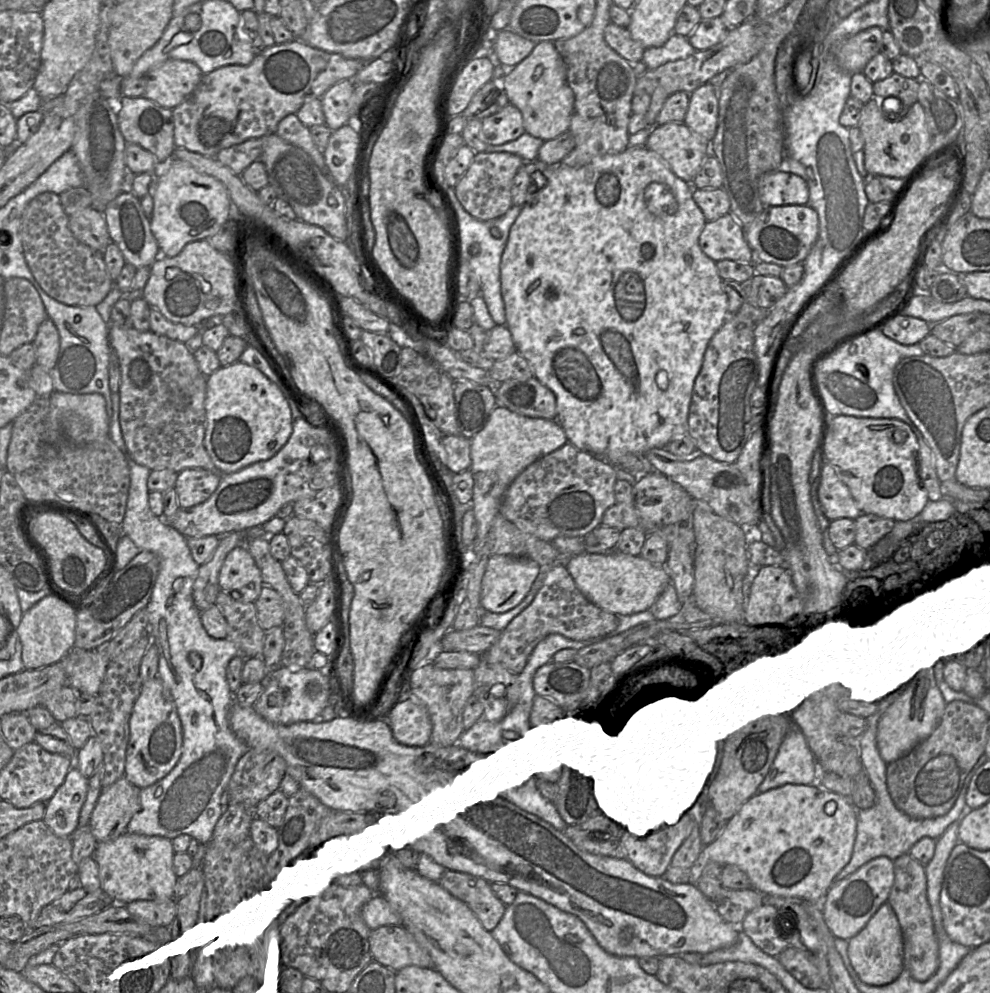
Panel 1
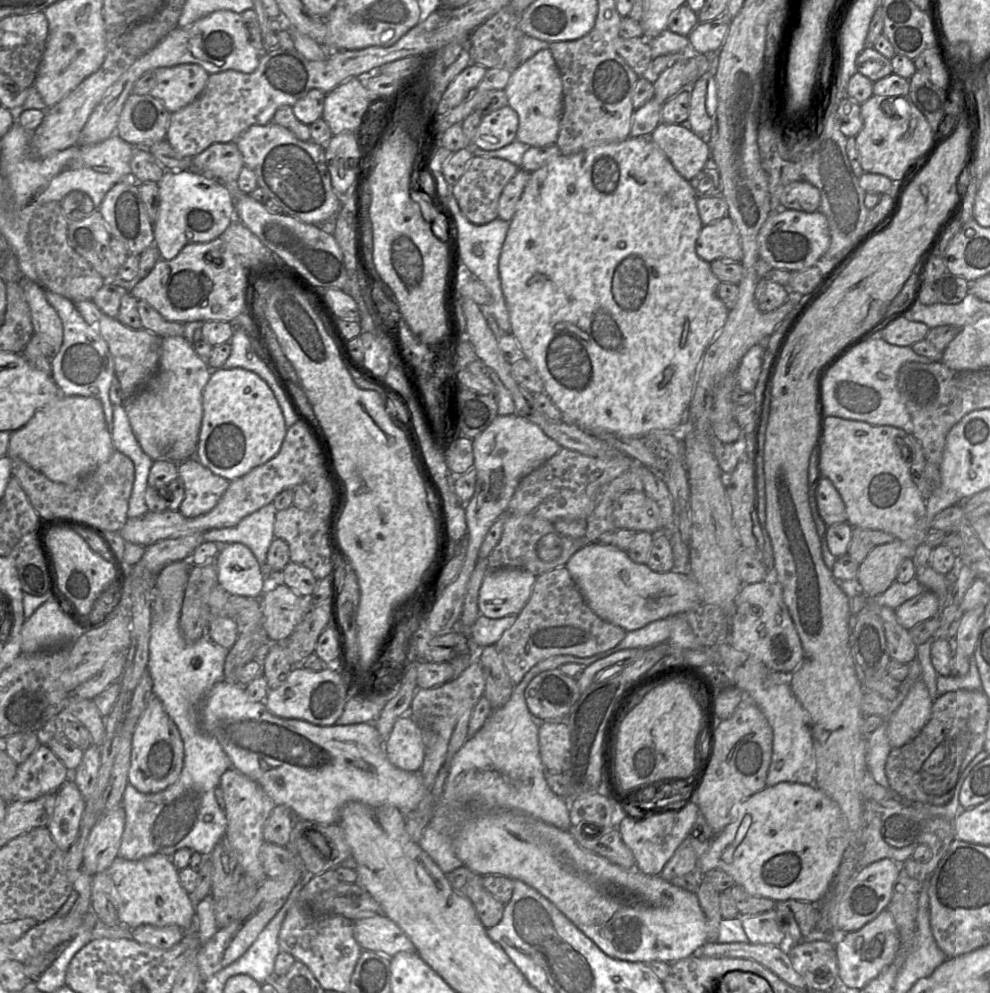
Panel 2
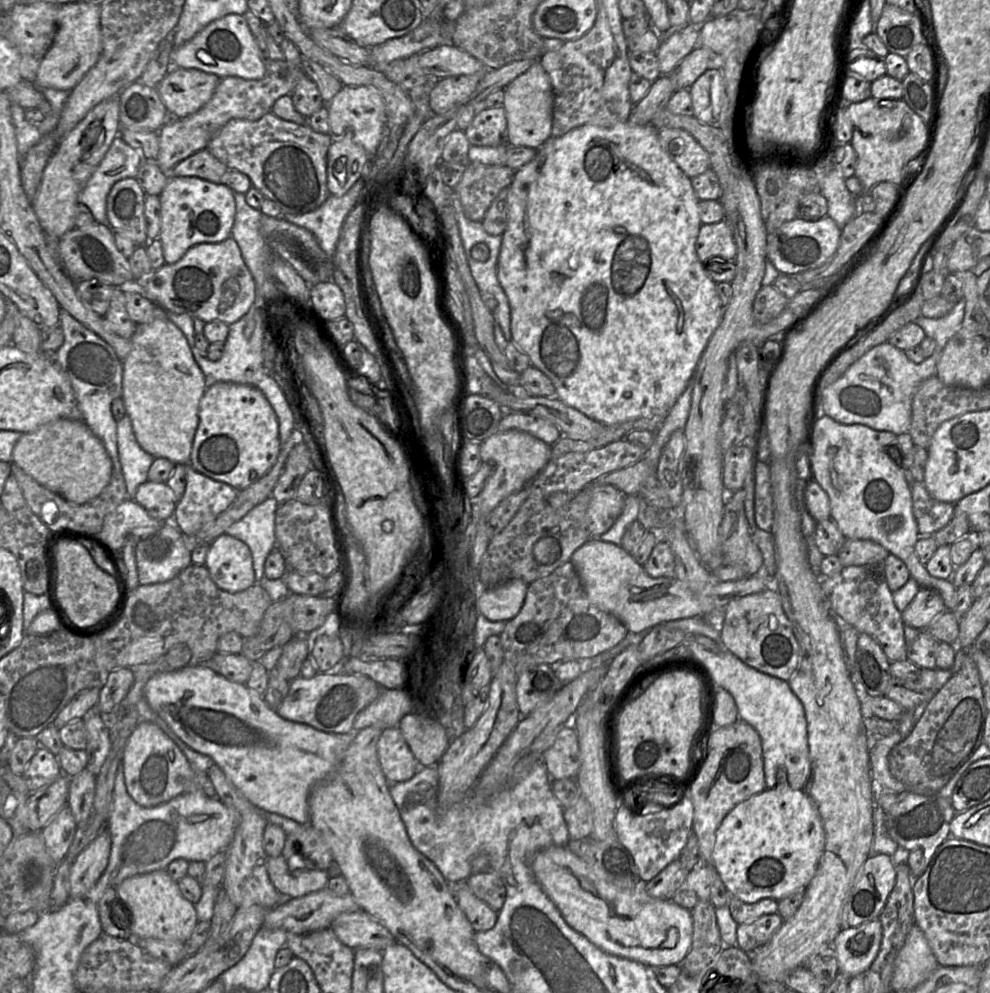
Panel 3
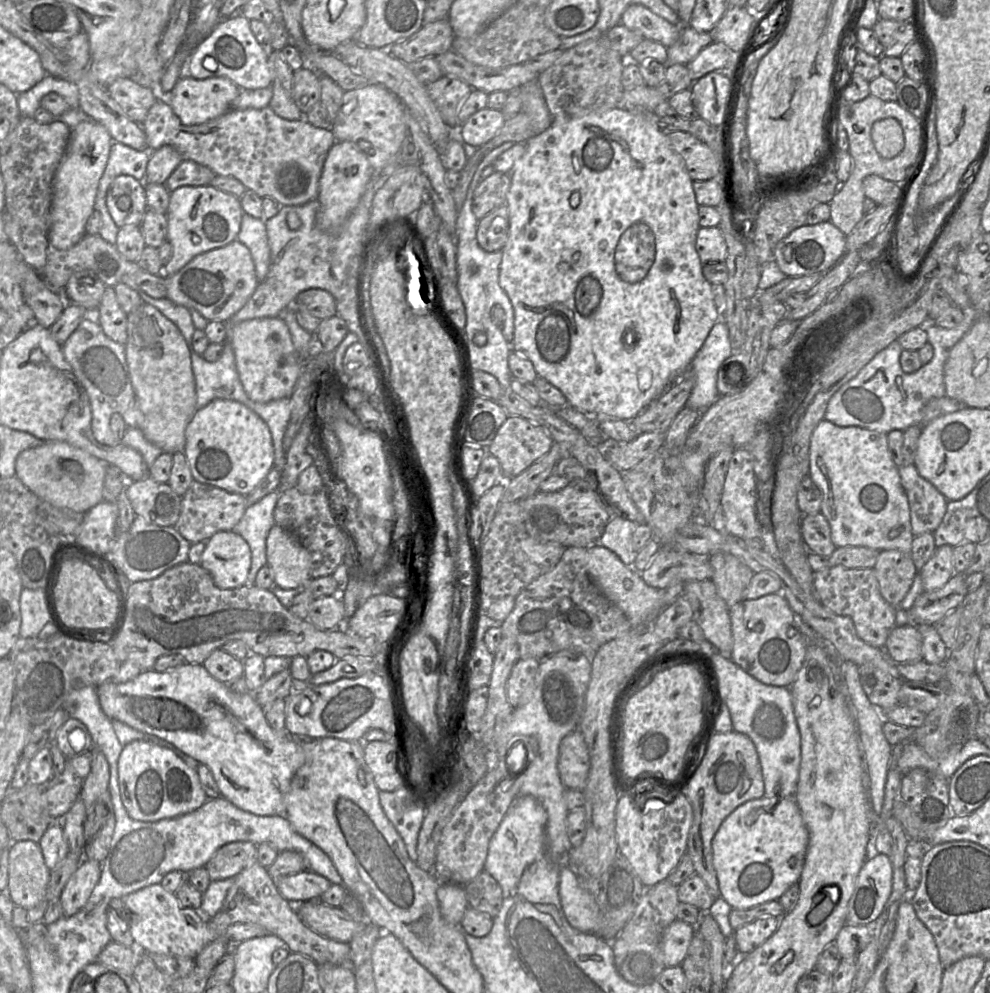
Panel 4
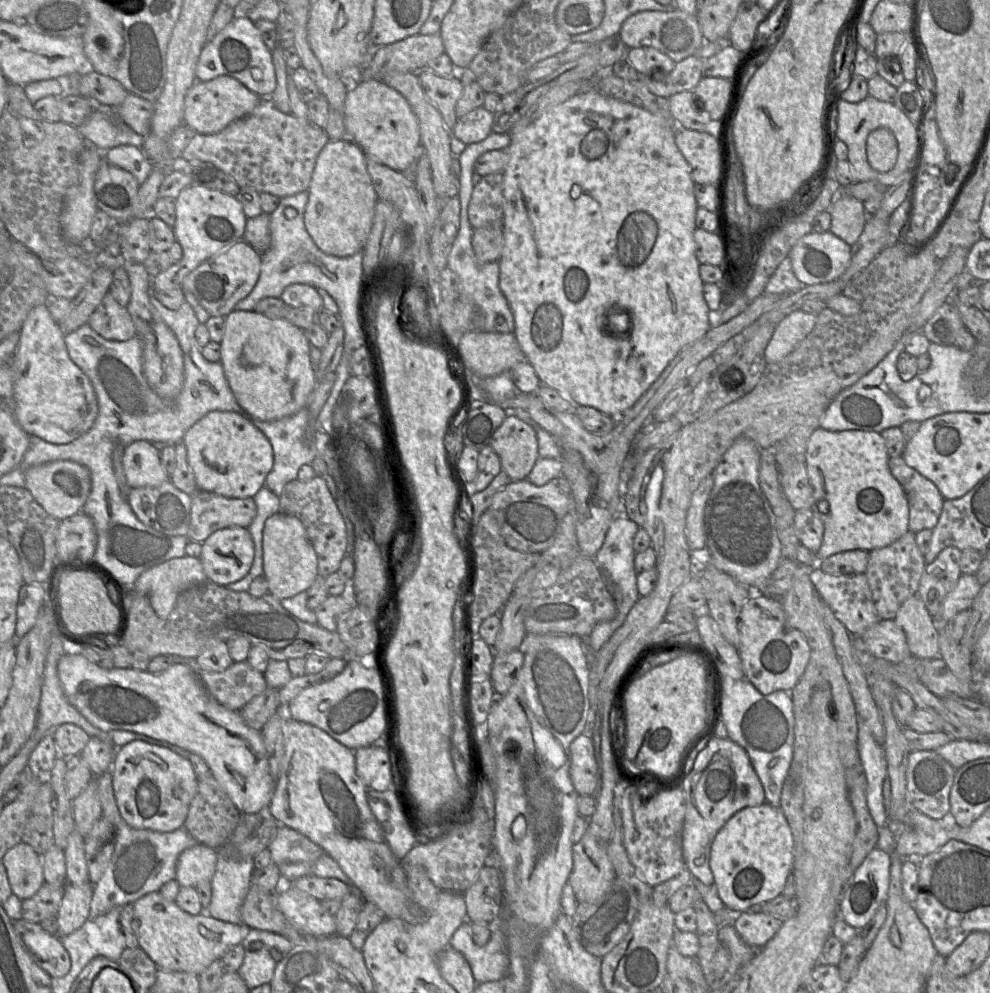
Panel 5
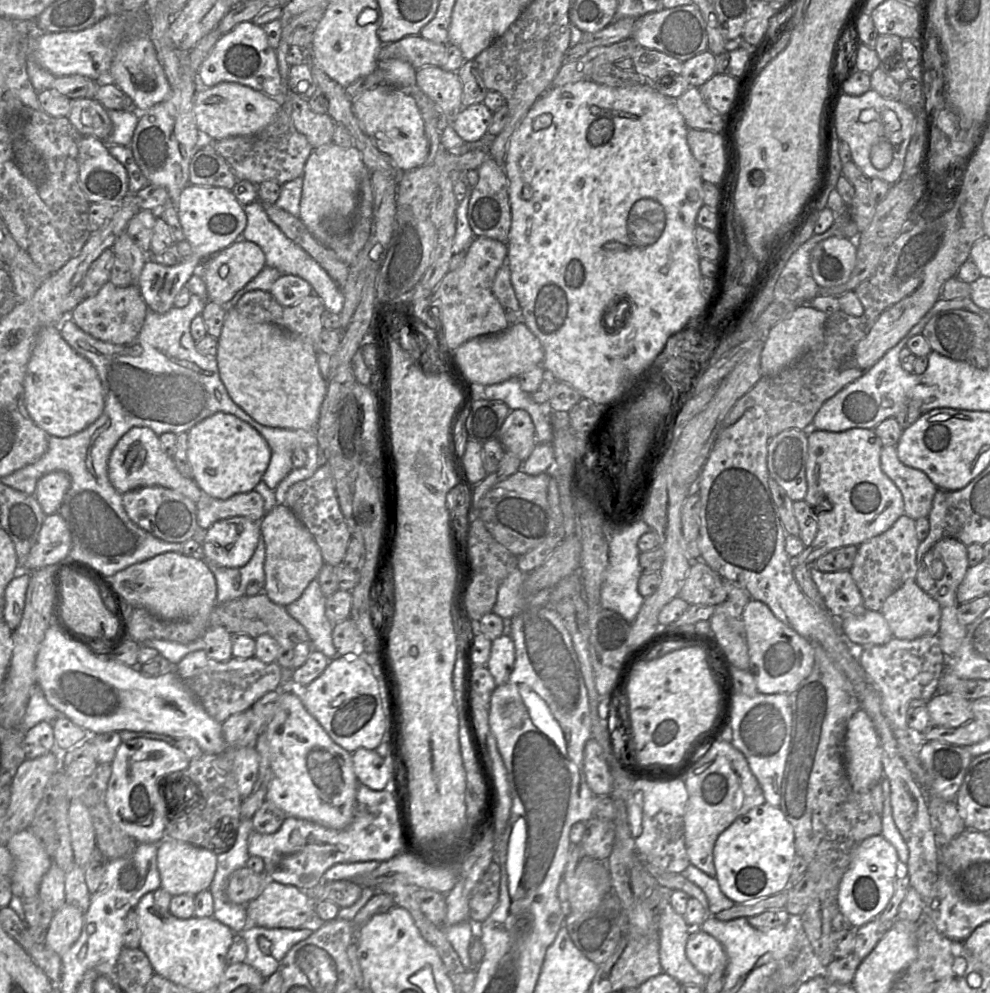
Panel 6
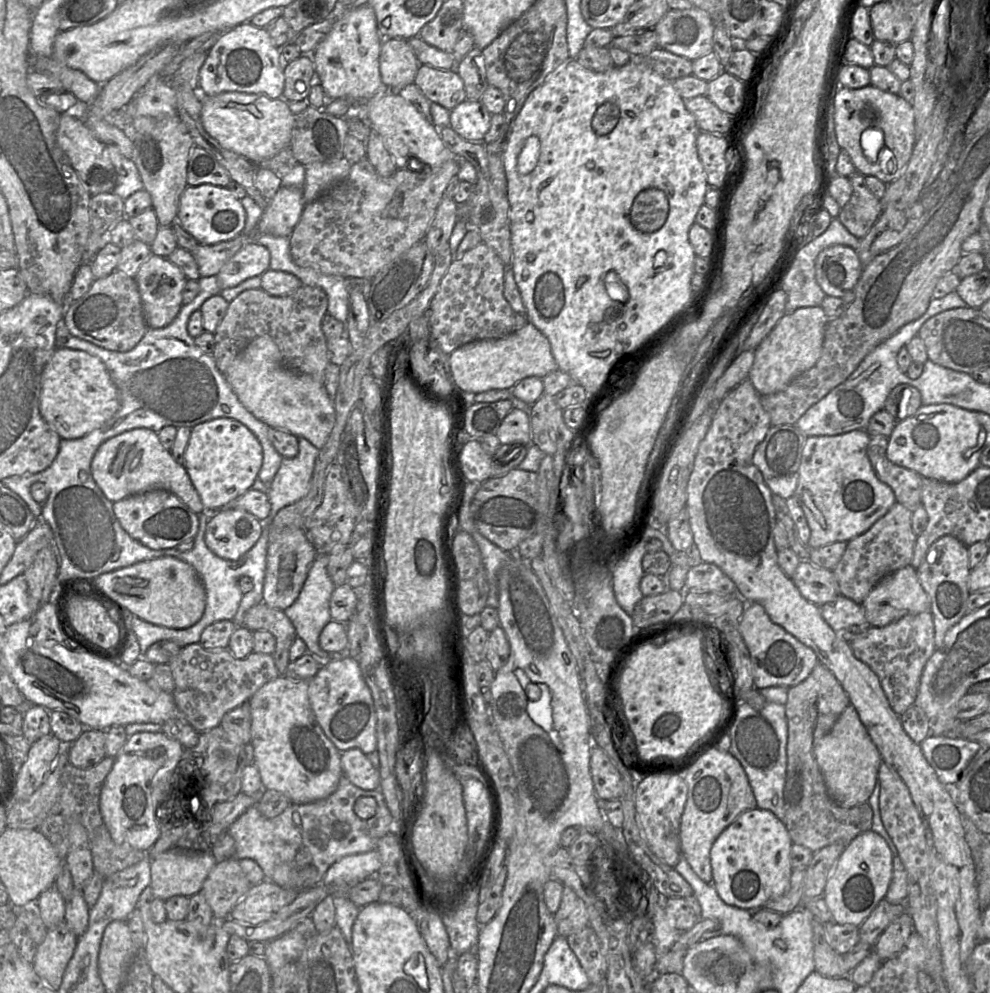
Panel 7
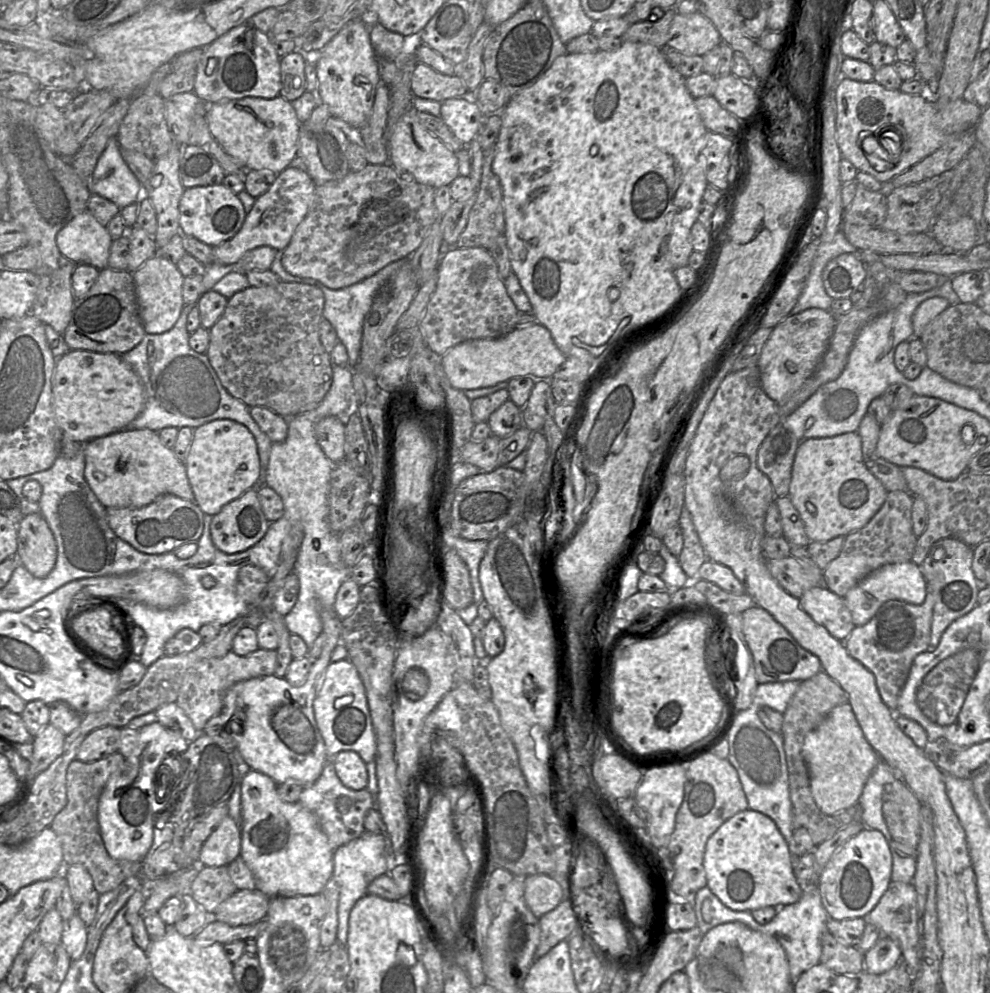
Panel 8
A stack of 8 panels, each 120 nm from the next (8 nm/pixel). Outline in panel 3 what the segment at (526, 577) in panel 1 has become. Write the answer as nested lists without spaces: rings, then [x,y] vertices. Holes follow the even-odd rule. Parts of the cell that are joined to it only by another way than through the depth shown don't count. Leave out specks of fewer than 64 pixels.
[[[512,579],[489,589],[476,585],[474,610],[490,621],[508,622],[521,610],[527,589],[528,584],[520,579]]]

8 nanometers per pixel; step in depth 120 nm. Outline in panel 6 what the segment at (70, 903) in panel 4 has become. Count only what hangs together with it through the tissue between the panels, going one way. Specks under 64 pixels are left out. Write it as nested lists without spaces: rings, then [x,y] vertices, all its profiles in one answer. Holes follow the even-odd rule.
[[[65,903],[55,911],[44,944],[62,956],[79,938],[84,914],[79,907]]]

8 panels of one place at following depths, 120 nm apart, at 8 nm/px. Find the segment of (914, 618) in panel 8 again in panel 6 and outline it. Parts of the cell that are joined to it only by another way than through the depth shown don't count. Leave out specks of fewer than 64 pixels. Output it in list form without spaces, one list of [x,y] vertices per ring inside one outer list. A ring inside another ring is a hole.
[[[937,634],[911,640],[892,637],[885,644],[857,647],[858,660],[880,694],[882,711],[895,738],[913,734],[906,718],[909,704],[914,699],[928,701],[937,694],[939,679],[945,669],[945,655]]]

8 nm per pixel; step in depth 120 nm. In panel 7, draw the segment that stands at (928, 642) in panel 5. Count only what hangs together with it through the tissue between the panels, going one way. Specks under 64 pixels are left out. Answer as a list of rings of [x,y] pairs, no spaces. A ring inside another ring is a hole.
[[[909,564],[880,579],[862,601],[861,606],[870,626],[881,627],[907,614],[930,611],[930,600],[918,580],[916,569]]]

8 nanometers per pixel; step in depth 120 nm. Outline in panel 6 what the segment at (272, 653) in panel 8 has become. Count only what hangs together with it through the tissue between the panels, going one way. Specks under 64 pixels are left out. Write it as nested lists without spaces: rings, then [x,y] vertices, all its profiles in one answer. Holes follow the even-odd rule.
[[[196,650],[176,664],[174,671],[206,712],[219,723],[250,709],[262,696],[283,685],[283,671],[279,665],[276,662],[263,663],[255,656],[246,659],[232,657],[226,662],[218,662],[208,657],[204,650]]]

